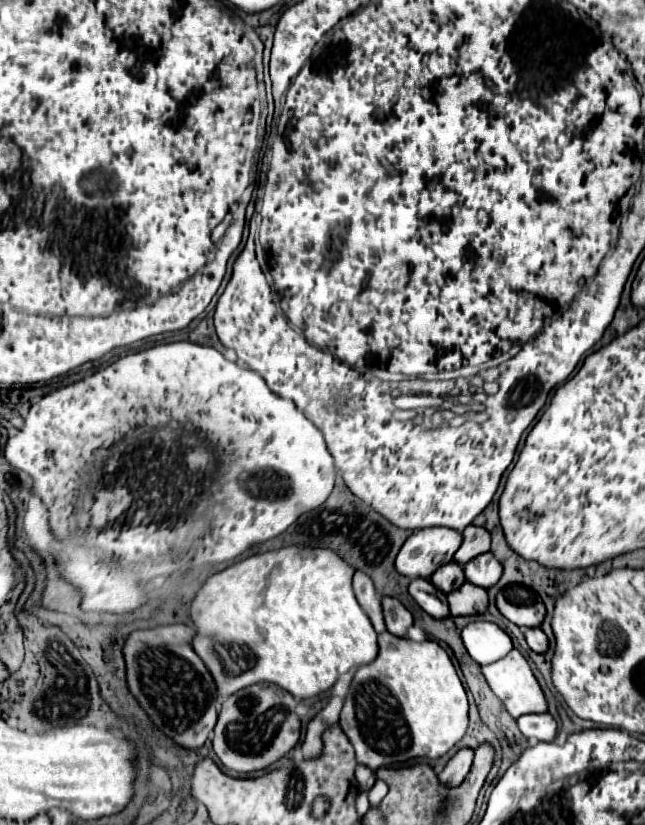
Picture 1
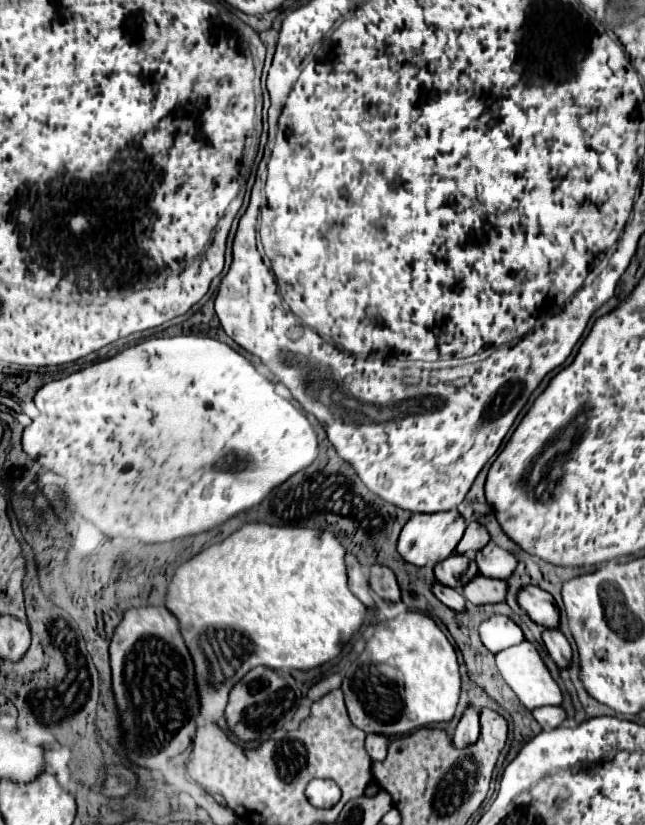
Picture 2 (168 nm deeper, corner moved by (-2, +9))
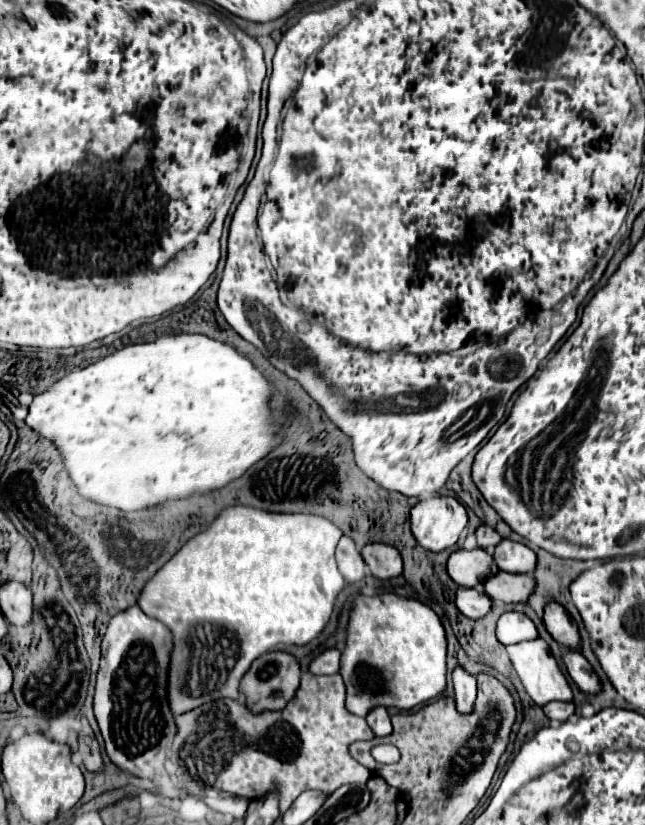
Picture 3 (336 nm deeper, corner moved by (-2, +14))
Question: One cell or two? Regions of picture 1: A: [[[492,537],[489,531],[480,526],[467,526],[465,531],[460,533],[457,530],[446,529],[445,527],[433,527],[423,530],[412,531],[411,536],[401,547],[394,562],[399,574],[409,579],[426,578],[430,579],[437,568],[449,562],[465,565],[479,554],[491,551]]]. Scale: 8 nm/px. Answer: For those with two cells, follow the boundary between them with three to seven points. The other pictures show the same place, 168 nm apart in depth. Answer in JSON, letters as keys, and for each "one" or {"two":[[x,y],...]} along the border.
{"A":{"two":[[462,533],[461,543],[454,553],[454,560]]}}

